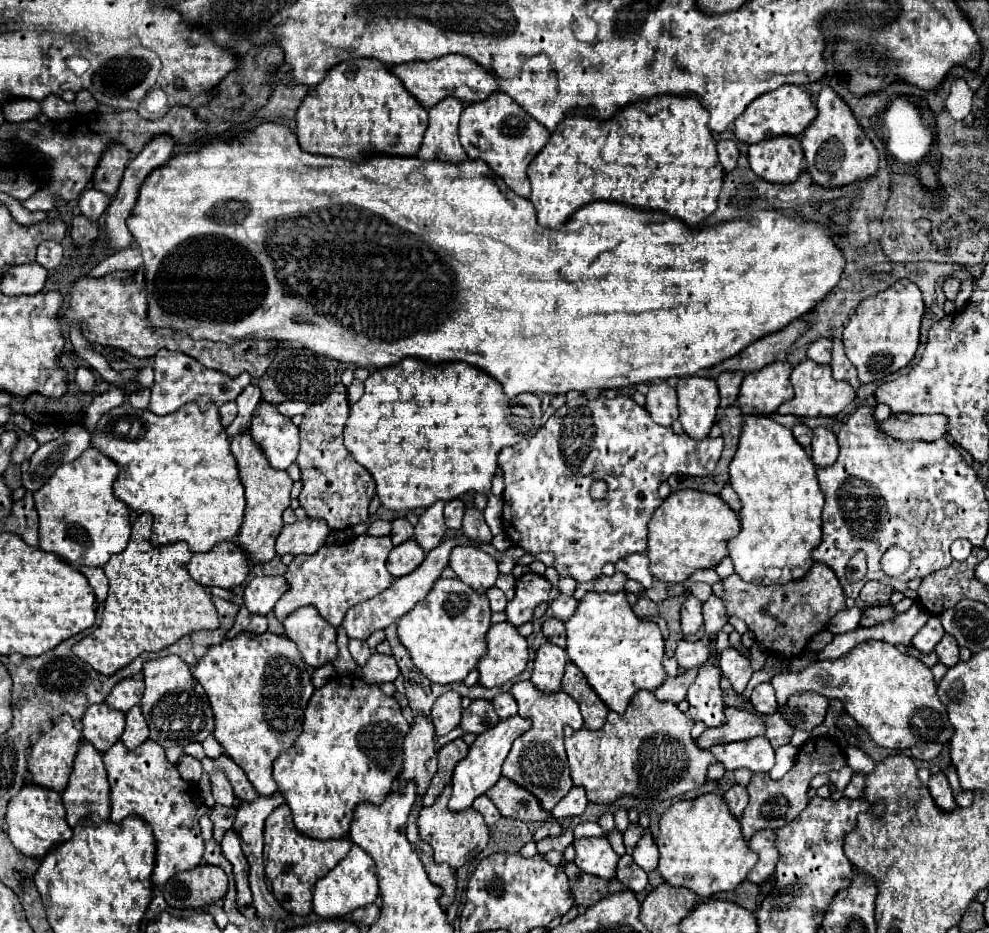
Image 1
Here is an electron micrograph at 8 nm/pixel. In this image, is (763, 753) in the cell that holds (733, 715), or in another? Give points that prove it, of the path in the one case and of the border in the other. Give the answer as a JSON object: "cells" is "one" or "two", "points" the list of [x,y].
{"cells":"two","points":[[709,750],[712,746],[715,745],[732,743],[737,741],[746,741],[747,739],[757,738],[758,736],[764,736]]}

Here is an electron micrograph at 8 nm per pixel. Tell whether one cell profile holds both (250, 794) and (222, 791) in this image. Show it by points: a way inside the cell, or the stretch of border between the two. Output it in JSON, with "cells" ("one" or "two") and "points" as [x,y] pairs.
{"cells":"two","points":[[210,776],[211,773],[222,771],[227,776],[227,779],[231,782],[237,801]]}

